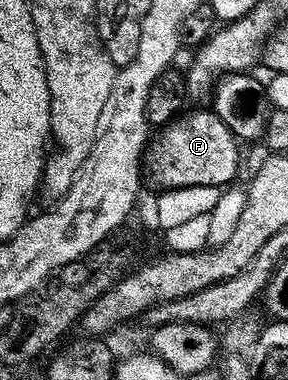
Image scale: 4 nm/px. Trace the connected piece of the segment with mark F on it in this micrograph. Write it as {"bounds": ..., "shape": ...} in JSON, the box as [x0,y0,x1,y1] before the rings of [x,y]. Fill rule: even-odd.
{"bounds":[143,109,241,192],"shape":[[[212,109],[191,110],[158,129],[152,135],[143,155],[143,166],[148,177],[150,174],[154,184],[162,186],[162,191],[175,192],[191,185],[225,188],[237,174],[237,165],[241,162],[241,154],[237,151],[239,139],[233,135],[231,128],[227,128],[227,124],[223,124],[223,120],[219,120]]]}

